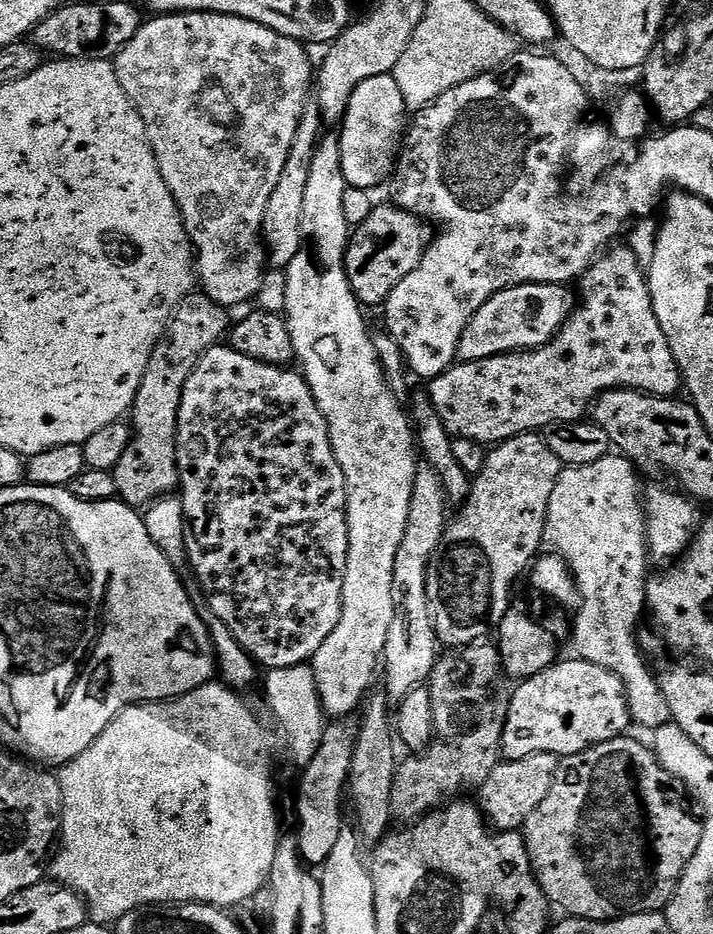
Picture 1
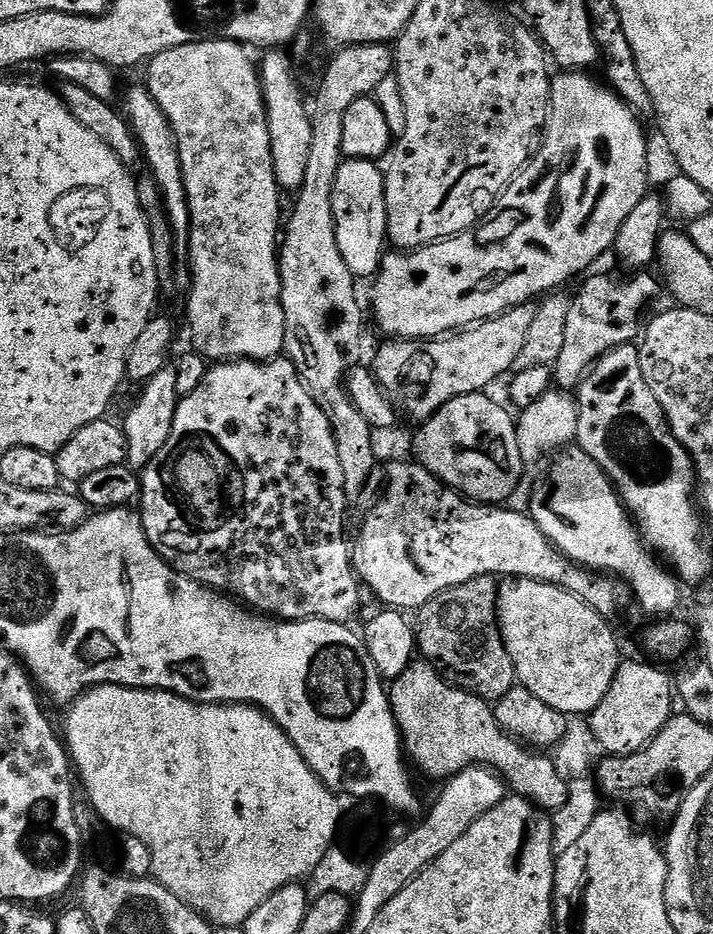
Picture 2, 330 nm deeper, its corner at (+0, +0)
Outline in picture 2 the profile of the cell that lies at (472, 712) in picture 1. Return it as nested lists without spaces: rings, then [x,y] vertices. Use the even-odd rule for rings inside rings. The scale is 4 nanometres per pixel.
[[[495,579],[471,580],[438,594],[419,613],[420,628],[415,629],[419,655],[433,668],[446,671],[448,683],[480,700],[501,700],[512,688],[517,687],[514,662],[500,636],[496,618]]]

